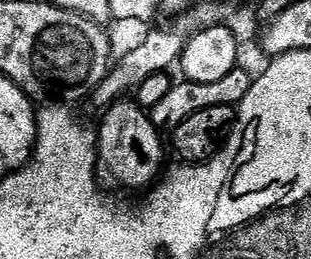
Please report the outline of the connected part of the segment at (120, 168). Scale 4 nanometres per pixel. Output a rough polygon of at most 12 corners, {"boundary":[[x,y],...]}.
{"boundary":[[130,98],[96,128],[104,172],[122,188],[163,175],[159,129]]}

